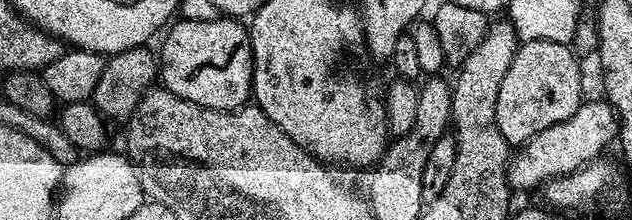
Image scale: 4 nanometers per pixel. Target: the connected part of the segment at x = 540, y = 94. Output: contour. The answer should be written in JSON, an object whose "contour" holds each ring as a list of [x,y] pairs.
{"contour":[[[532,40],[519,45],[516,56],[512,56],[512,65],[500,83],[500,96],[496,99],[496,128],[500,128],[500,136],[517,148],[522,143],[532,140],[544,128],[552,128],[552,124],[567,122],[575,114],[584,101],[582,95],[582,70],[578,67],[579,55],[565,42],[552,40]]]}

